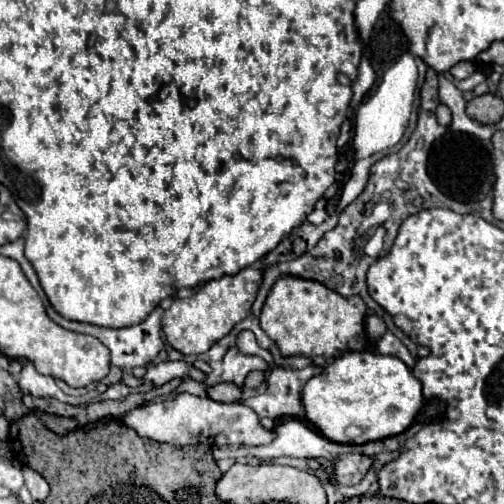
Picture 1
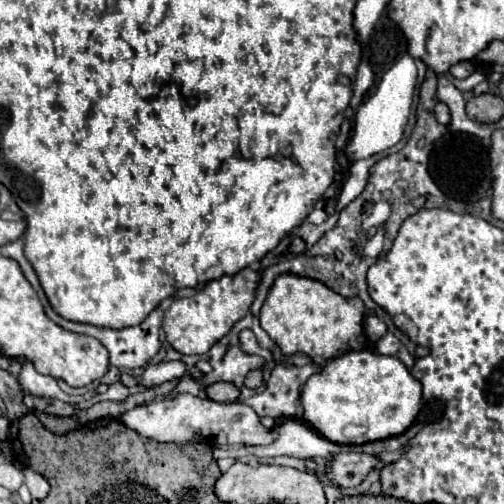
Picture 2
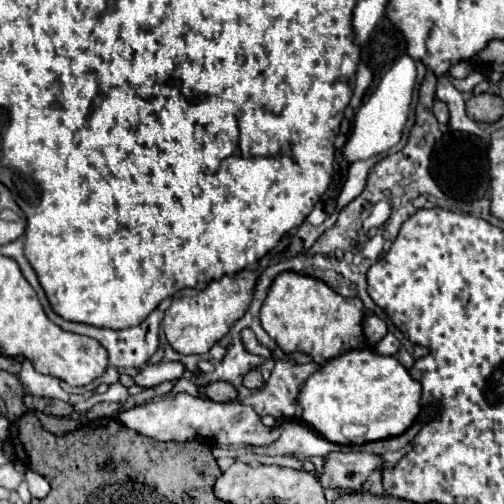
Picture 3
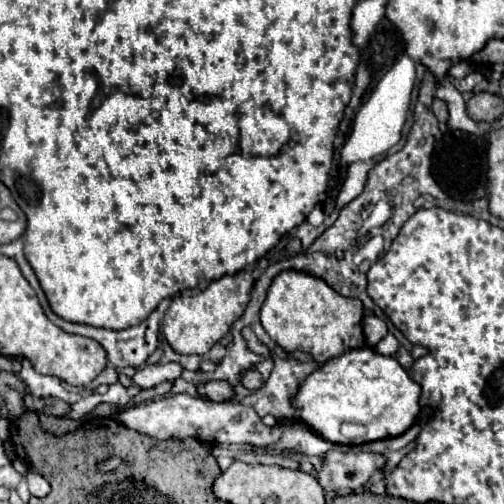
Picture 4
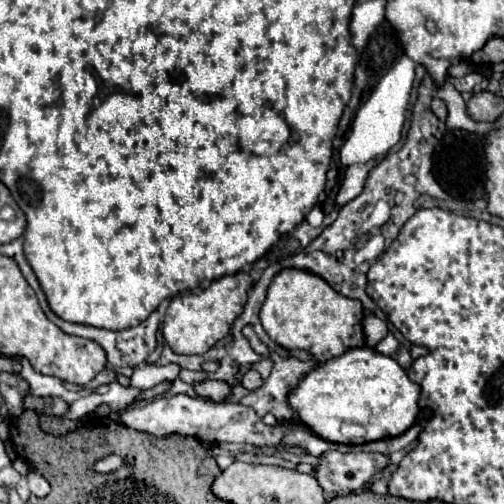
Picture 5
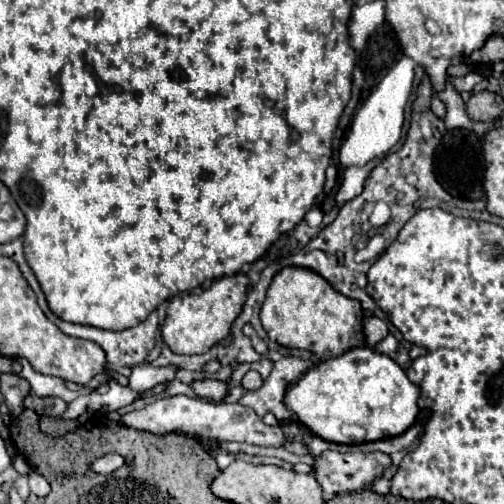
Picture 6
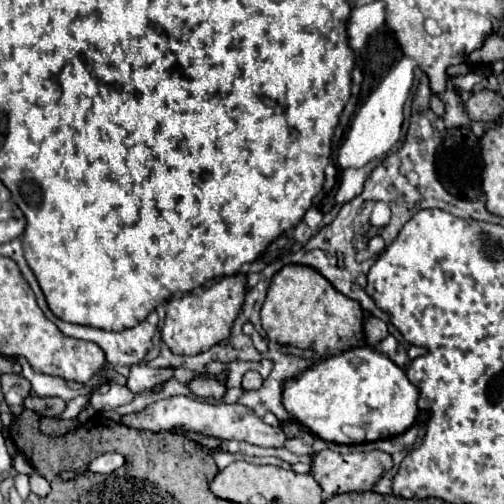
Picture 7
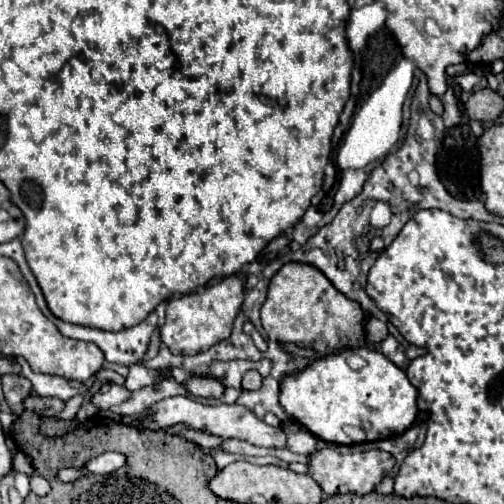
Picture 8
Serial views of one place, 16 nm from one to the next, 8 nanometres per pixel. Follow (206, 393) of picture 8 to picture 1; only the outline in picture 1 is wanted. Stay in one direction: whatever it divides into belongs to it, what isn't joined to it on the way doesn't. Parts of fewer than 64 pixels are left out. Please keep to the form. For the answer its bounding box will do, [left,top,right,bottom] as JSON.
[208,382,240,402]

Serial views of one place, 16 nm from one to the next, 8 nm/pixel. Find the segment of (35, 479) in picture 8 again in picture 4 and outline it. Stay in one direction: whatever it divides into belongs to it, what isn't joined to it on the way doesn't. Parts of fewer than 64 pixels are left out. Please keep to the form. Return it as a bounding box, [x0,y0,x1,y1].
[26,470,50,498]

